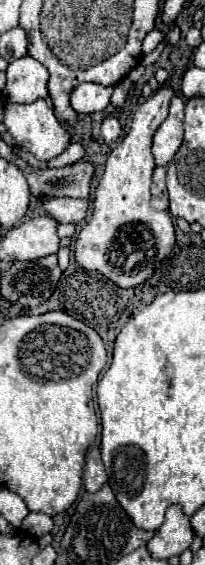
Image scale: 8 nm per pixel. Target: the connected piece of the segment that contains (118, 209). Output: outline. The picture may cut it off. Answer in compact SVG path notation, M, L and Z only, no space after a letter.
M160 87L146 103L138 107L132 119L130 133L110 153L104 175L96 189L94 213L80 231L74 255L88 269L112 279L118 287L136 287L146 281L154 269L172 251L176 237L172 217L166 211L156 211L150 205L150 179L156 167L152 157L152 137L160 123L168 117L168 105L174 97L172 87Z

